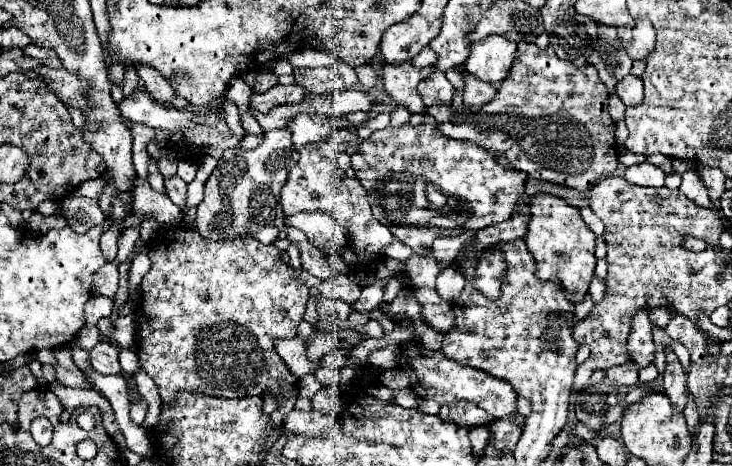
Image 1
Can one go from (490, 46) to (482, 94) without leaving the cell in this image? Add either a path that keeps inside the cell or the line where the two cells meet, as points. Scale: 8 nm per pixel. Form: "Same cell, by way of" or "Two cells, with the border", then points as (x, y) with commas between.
Two cells, with the border (462, 68), (465, 68), (465, 71), (469, 73), (470, 76), (476, 77), (478, 80), (497, 85)

